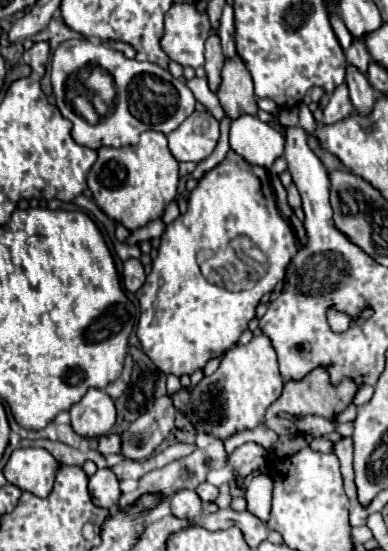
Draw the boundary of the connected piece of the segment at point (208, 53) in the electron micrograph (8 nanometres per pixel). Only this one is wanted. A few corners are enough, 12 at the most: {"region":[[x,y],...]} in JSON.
{"region":[[217,30],[205,40],[205,70],[209,88],[221,82],[225,62]]}

